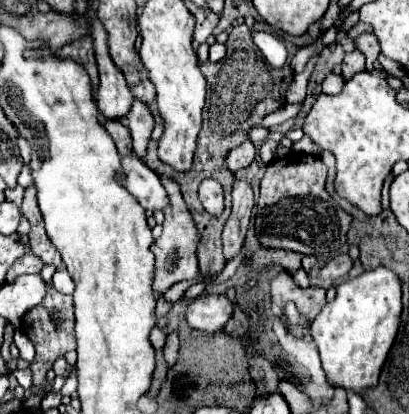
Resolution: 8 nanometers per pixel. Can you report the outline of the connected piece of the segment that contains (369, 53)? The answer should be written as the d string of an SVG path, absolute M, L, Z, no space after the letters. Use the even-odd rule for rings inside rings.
M361 35L361 37L357 37L355 39L355 47L367 57L367 71L371 71L373 69L373 63L375 63L375 59L379 57L379 41L375 39L375 35Z

